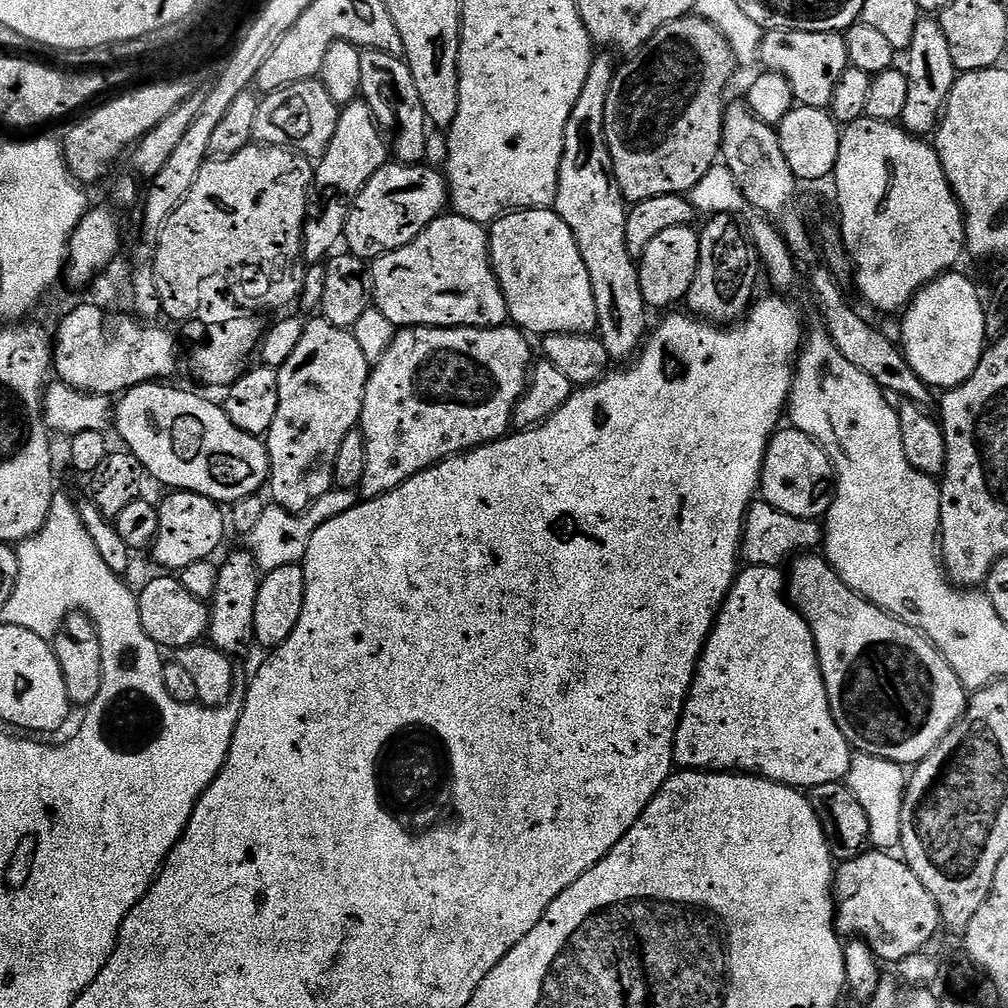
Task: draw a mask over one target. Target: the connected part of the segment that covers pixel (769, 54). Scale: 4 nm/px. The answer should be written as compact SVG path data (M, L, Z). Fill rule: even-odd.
M774 28L765 31L764 41L760 43L759 63L769 72L784 75L793 90L797 105L805 108L827 109L834 98L834 90L850 67L846 42L839 32L807 32Z

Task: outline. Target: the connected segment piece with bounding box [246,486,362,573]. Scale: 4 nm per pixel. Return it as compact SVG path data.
M333 487L318 502L314 502L305 512L287 512L282 505L272 502L262 510L262 518L254 526L252 532L247 533L247 547L256 560L256 566L261 573L278 570L278 566L300 564L306 554L306 546L310 546L310 538L314 538L314 530L318 526L326 526L330 518L338 518L338 514L346 514L356 504L361 503L362 497L355 488Z

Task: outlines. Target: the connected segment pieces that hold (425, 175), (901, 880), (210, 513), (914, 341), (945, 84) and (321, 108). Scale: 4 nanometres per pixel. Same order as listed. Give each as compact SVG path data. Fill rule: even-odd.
M389 162L366 182L348 209L343 243L358 259L371 262L398 250L429 228L449 207L450 189L445 173L435 172L424 164Z
M865 850L859 856L855 856L852 860L845 860L835 869L834 872L834 907L836 910L836 930L844 938L859 938L864 940L871 946L873 952L881 961L898 962L902 958L910 958L910 954L915 952L923 952L929 946L928 943L936 936L936 931L941 931L940 911L934 902L934 898L930 898L930 890L926 890L926 886L922 886L922 882L918 882L914 870L910 870L910 866L905 864L899 855L893 854L888 850Z
M172 490L167 495L168 497L158 504L160 529L156 535L156 543L150 549L150 555L164 570L179 570L190 566L190 562L202 562L215 557L215 552L224 540L224 524L226 528L225 513L224 516L220 513L223 512L221 505L193 492Z
M949 270L937 280L924 285L913 296L907 308L903 309L903 316L904 325L900 328L899 339L914 374L918 374L918 378L922 378L922 382L933 390L956 388L968 381L984 356L986 347L986 307L980 301L980 292L976 289L975 282L970 277L963 276L960 270Z
M922 18L917 22L914 26L914 38L906 50L906 56L910 94L906 98L902 127L904 131L924 138L935 133L944 114L944 104L948 101L948 95L958 75L954 58L950 58L950 42L946 42L946 34L942 34L939 19Z
M319 79L299 80L261 99L258 118L254 121L254 137L259 143L271 144L274 148L289 148L301 156L319 158L330 146L334 130L338 130L340 114L341 109Z

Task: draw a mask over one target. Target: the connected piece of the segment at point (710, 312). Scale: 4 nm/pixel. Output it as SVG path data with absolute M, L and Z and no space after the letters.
M716 214L700 232L700 253L698 254L698 270L694 274L694 282L690 286L686 297L687 311L691 315L717 326L732 326L743 321L748 314L748 309L754 303L756 292L756 279L762 276L762 261L760 253L747 227L739 224L737 217L732 214Z

